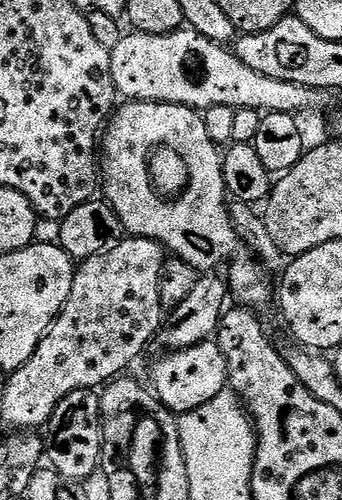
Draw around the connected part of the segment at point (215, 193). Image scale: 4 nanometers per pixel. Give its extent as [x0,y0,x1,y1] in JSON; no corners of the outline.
[102,102,274,310]

